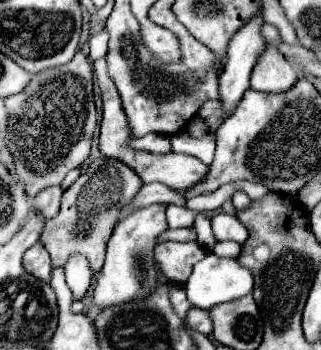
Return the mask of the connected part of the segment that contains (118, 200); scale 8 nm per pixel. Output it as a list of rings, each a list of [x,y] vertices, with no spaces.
[[[100,157],[92,165],[88,165],[84,173],[64,191],[58,215],[48,219],[42,231],[40,241],[52,257],[52,265],[64,267],[70,253],[84,253],[90,261],[90,269],[100,271],[104,265],[106,239],[110,239],[112,235],[112,227],[118,221],[118,213],[138,193],[140,187],[140,177],[116,159]]]

